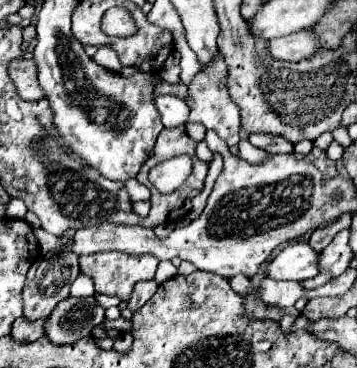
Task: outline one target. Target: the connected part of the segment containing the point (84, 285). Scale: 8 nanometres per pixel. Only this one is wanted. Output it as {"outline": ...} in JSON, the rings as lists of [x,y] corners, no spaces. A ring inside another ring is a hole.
{"outline":[[[79,274],[71,284],[73,296],[91,296],[93,294],[93,280],[87,274]]]}

